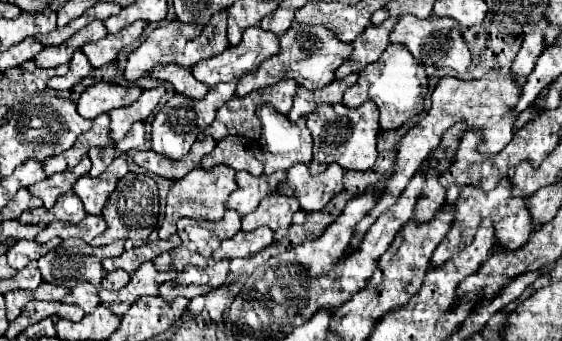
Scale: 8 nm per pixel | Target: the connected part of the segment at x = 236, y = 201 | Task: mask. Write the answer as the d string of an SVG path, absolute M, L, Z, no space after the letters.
M237 172L235 176L237 180L237 190L235 194L231 194L231 198L227 200L227 208L237 210L241 216L249 214L251 210L255 210L255 206L267 196L271 194L275 188L269 184L268 176L251 176L247 172Z

